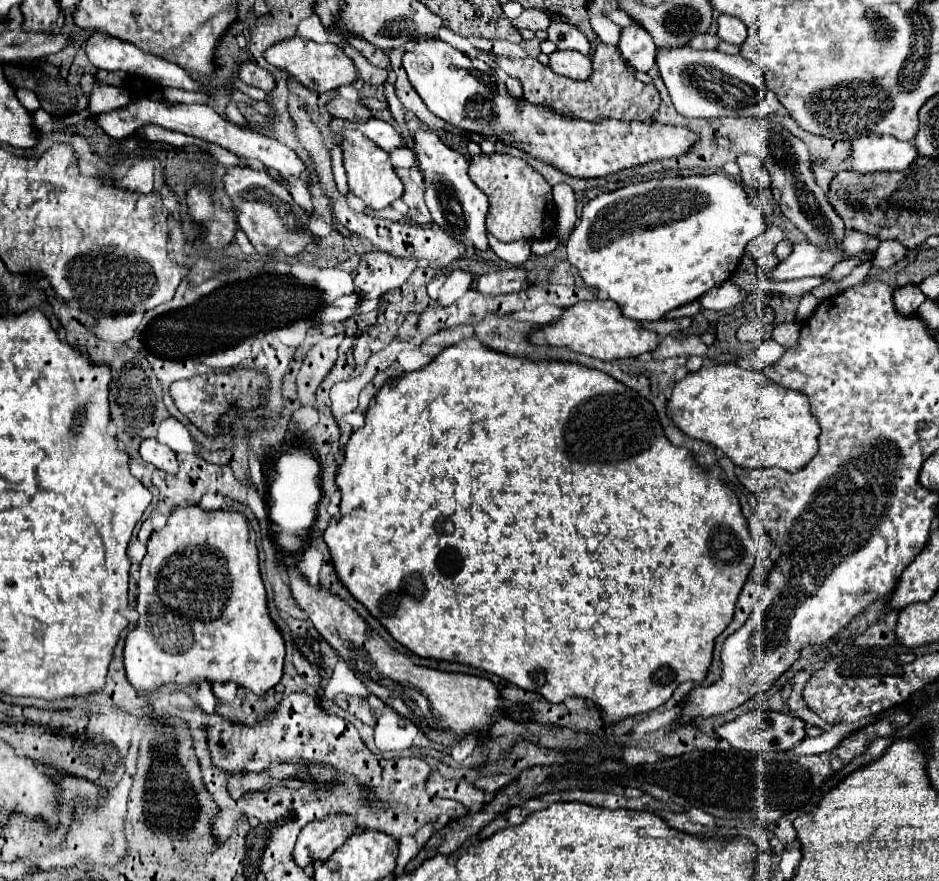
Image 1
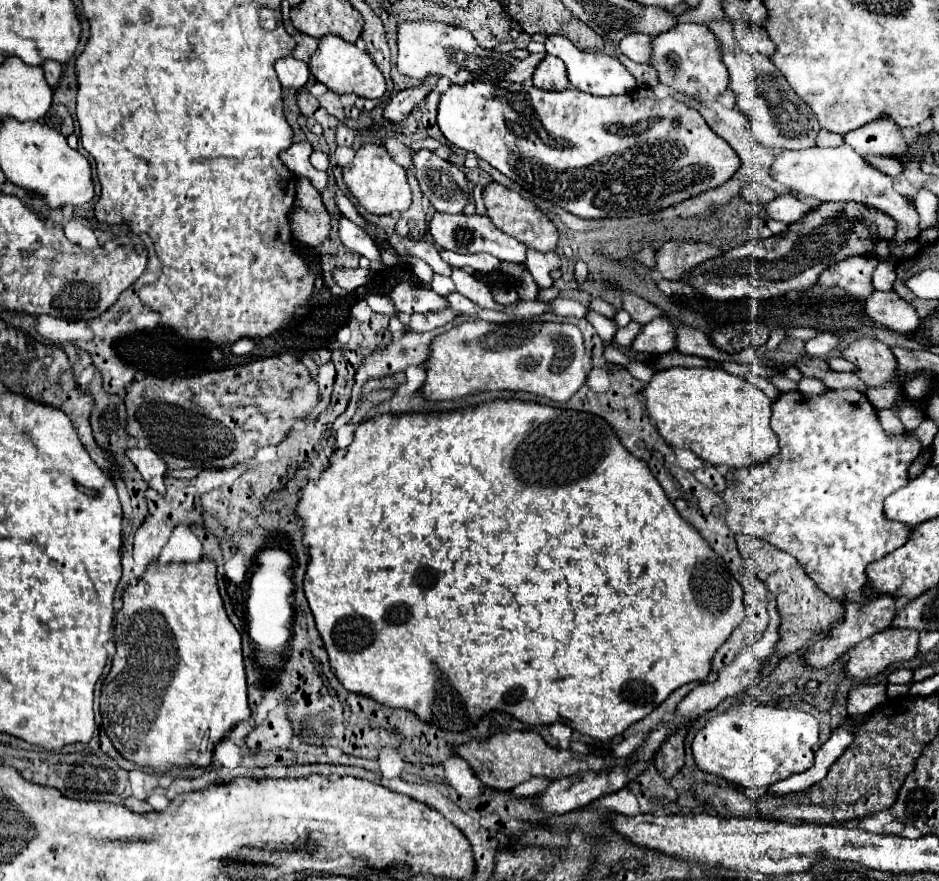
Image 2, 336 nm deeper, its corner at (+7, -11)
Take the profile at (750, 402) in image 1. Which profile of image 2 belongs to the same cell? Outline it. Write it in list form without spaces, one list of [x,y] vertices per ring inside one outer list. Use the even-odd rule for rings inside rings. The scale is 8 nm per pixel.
[[[718,368],[658,370],[642,390],[646,412],[672,448],[692,450],[704,462],[744,468],[778,454],[778,436],[770,428],[770,398],[740,376]]]

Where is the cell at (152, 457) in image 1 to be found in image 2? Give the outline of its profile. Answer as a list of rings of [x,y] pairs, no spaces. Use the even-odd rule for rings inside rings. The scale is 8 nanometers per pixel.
[[[134,448],[134,450],[126,450],[126,456],[132,460],[132,464],[138,468],[138,472],[148,482],[150,488],[158,490],[160,494],[166,492],[164,488],[166,464],[156,452],[152,452],[150,448]]]

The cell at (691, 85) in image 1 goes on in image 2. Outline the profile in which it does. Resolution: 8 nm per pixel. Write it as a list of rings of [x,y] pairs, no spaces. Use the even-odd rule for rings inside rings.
[[[686,22],[676,24],[672,30],[660,34],[652,42],[652,66],[656,68],[660,82],[694,98],[702,98],[704,104],[714,104],[718,94],[722,94],[728,86],[728,70],[722,62],[722,48],[716,40],[714,32],[708,32],[706,24],[698,22]],[[700,88],[706,90],[706,94],[698,94]]]

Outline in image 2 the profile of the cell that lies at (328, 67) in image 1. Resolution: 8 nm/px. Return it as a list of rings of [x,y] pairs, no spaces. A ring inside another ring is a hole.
[[[334,34],[320,38],[318,52],[312,56],[312,72],[318,82],[326,84],[336,94],[358,94],[358,96],[364,96],[370,100],[378,100],[386,92],[386,80],[384,80],[380,68],[370,58],[370,54],[366,50],[358,48],[356,44],[350,44]]]

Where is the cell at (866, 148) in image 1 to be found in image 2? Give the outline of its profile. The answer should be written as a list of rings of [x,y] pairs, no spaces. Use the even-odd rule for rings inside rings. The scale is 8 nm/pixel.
[[[850,146],[840,148],[808,148],[808,150],[788,150],[780,152],[776,160],[772,162],[770,176],[784,186],[788,186],[792,192],[816,198],[820,202],[862,202],[866,206],[872,206],[876,210],[882,210],[884,214],[892,216],[896,220],[896,232],[892,236],[892,246],[902,248],[910,242],[918,242],[920,238],[920,216],[916,212],[916,206],[902,194],[898,194],[892,186],[892,178],[872,168],[858,152],[854,152]]]

